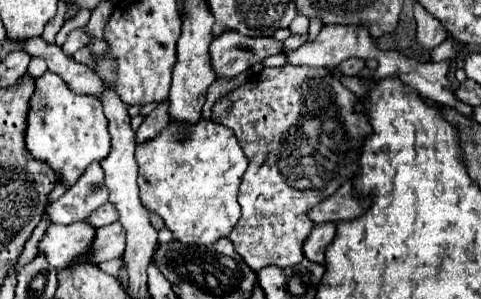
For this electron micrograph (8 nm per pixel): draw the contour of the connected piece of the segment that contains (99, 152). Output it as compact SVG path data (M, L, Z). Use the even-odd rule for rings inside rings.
M46 71L36 79L36 89L30 97L24 143L34 159L48 163L60 175L60 183L66 189L72 187L90 163L102 161L110 153L108 121L100 99L74 95L56 73Z

